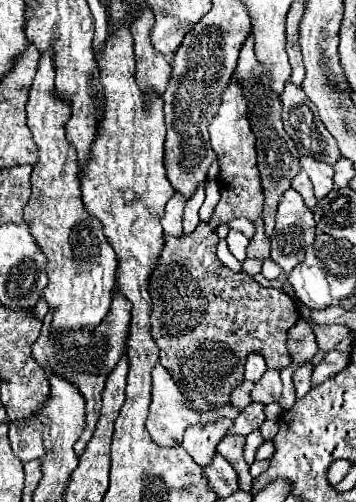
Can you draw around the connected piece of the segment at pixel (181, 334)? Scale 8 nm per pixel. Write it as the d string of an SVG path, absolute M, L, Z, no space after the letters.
M203 222L191 236L165 236L165 248L149 284L149 294L153 298L151 334L159 346L159 362L179 384L191 408L199 412L231 404L231 392L243 382L245 360L253 352L265 356L267 368L287 368L291 362L287 352L287 334L299 320L299 306L285 292L277 288L263 288L245 272L231 272L225 268L215 254L217 242L217 232Z

